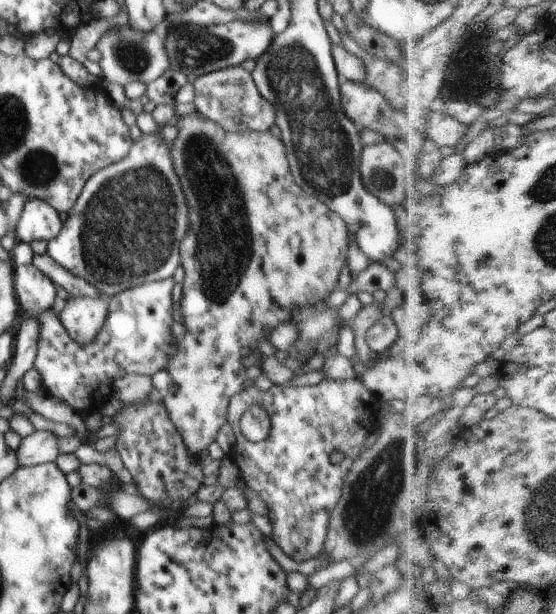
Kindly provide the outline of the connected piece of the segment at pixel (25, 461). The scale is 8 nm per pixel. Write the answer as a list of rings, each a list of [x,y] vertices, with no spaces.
[[[34,431],[25,436],[16,451],[20,467],[55,462],[60,454],[58,437],[52,431]]]

